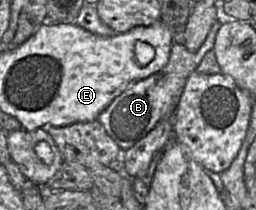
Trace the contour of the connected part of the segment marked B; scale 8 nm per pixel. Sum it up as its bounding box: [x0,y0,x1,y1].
[96,20,220,151]

